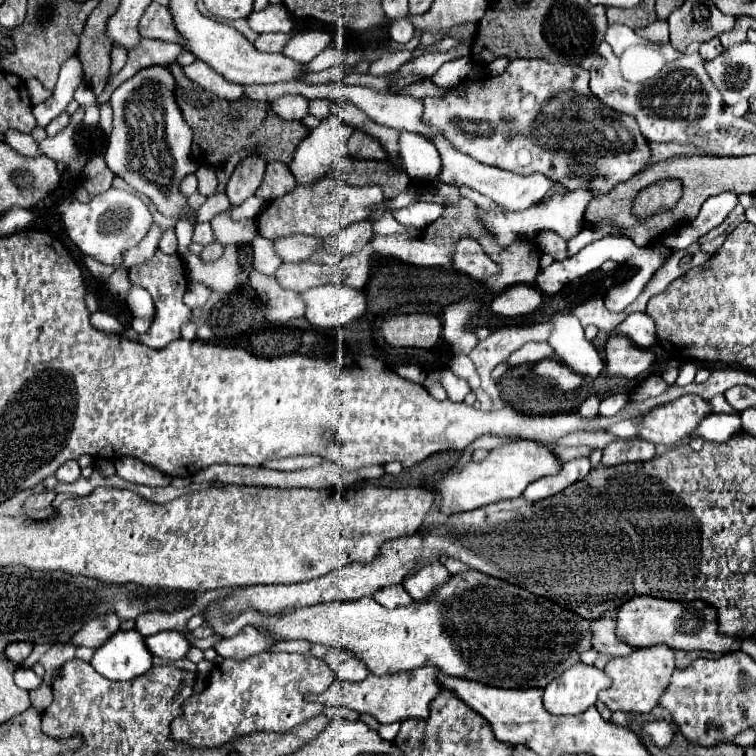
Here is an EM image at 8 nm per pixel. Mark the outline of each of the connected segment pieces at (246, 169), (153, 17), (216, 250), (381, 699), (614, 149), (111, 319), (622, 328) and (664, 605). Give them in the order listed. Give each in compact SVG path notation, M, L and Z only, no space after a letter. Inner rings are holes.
M258 155L246 157L244 161L240 161L226 185L226 195L230 197L232 205L240 205L242 201L246 201L248 197L252 197L256 193L256 189L260 187L260 181L264 177L264 169L266 169L266 161Z
M152 3L142 19L140 19L140 35L142 37L150 37L150 39L162 39L162 41L174 41L174 43L180 43L178 41L178 33L174 33L174 25L170 25L170 13L164 5L160 3Z
M210 243L210 245L206 245L206 247L202 249L200 259L202 259L204 263L212 263L212 261L218 261L222 255L224 255L224 247L218 245L218 243Z
M420 667L414 671L396 671L396 673L386 673L386 675L370 673L360 683L348 683L348 681L336 679L324 693L306 695L306 699L318 701L324 705L342 705L358 713L370 713L378 719L378 723L396 723L404 719L426 719L430 715L428 711L430 701L442 691L442 685L438 683L438 671L440 669L436 667Z
M514 59L502 75L470 79L458 85L456 93L458 95L446 93L442 97L426 97L422 101L422 121L426 127L438 129L454 149L480 163L520 175L540 171L570 191L588 189L594 197L610 193L616 185L630 181L650 165L652 151L634 117L614 113L598 101L588 89L588 71L578 65L546 63L542 59Z
M96 311L96 313L90 317L90 321L92 321L92 325L94 325L96 329L100 329L100 331L104 331L104 333L116 333L116 335L122 333L120 321L118 321L114 315L105 311ZM98 315L102 315L102 317L98 317Z
M630 313L618 327L614 327L612 335L624 335L636 347L650 347L656 343L654 321L646 313Z
M636 595L620 607L616 619L616 633L620 639L634 647L650 647L664 643L670 649L706 649L706 651L736 651L740 649L740 639L724 635L718 631L718 609L706 605L704 601L670 601L650 595Z

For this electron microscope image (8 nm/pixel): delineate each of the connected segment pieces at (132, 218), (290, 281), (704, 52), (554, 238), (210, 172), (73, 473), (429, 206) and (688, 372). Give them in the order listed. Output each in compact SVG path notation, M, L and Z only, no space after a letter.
M110 187L106 193L100 193L92 197L88 203L78 203L76 199L66 199L56 207L56 211L62 215L62 221L66 225L66 231L70 239L78 245L78 249L94 257L100 263L106 265L118 265L122 251L136 247L154 225L154 217L150 207L134 193L114 189Z
M282 263L276 271L276 281L282 289L302 293L330 281L330 269L320 263Z
M714 37L712 41L708 41L708 43L702 43L702 45L700 45L700 57L702 57L704 61L716 59L722 51L724 51L724 49L722 49L722 45L720 45L718 37Z
M542 231L538 233L538 243L542 253L552 255L554 259L566 259L566 241L562 237L558 237L558 233L554 231Z
M204 165L204 167L200 167L194 175L198 177L198 191L200 191L202 195L212 195L212 193L216 193L216 189L218 189L218 177L216 177L216 169L214 169L214 167Z
M76 461L64 463L64 465L58 469L58 473L56 473L56 479L58 479L60 483L74 483L74 481L78 481L78 477L80 477L80 467L78 467Z
M418 201L418 205L410 205L406 209L400 209L394 213L394 219L402 225L412 225L412 227L428 227L434 223L442 213L446 205L442 203L430 203L430 201Z
M686 363L686 365L682 365L680 375L678 375L678 379L676 379L674 385L684 387L684 385L688 385L688 383L694 381L694 375L696 375L696 367L694 367L694 363Z

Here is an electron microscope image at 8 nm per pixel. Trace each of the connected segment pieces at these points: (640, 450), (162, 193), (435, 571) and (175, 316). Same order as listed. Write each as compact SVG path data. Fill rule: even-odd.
M618 439L602 451L602 465L612 467L630 461L648 461L654 457L656 447L644 439Z
M150 65L126 79L110 97L114 123L104 159L116 175L150 197L160 213L184 217L192 209L188 207L186 197L178 193L178 185L180 179L194 173L198 165L190 157L192 129L184 121L174 89L174 75L164 65Z
M438 561L432 565L426 565L424 569L420 569L418 573L414 573L406 583L406 591L412 595L414 601L424 601L428 599L432 593L436 593L440 587L444 587L450 581L450 573L444 565L440 565Z
M160 249L154 253L154 257L142 265L136 265L132 267L130 271L130 281L132 285L136 287L142 287L146 289L152 299L154 299L154 305L156 305L156 319L154 323L150 325L150 329L140 337L140 343L148 345L148 347L154 347L154 349L162 349L166 347L170 341L174 339L180 339L180 331L182 331L182 325L186 325L192 317L192 309L184 305L182 301L182 295L188 287L188 281L186 281L186 273L184 273L184 265L182 265L182 259L178 257L178 254L166 255L162 253Z

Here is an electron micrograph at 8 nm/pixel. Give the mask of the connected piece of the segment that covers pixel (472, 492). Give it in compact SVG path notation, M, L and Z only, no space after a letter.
M516 439L492 449L482 463L468 463L462 471L442 471L430 489L440 491L444 513L462 513L504 499L516 499L532 481L554 475L560 469L562 461L548 447L536 441Z

